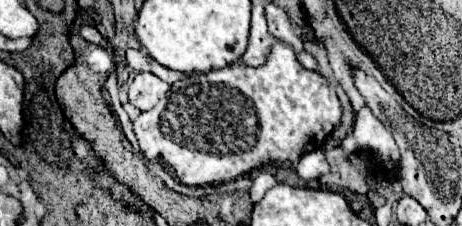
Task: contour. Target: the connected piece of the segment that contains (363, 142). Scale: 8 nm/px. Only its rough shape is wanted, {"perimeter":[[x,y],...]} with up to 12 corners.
{"perimeter":[[369,106],[357,112],[341,148],[373,152],[395,176],[401,160],[391,132]]}

